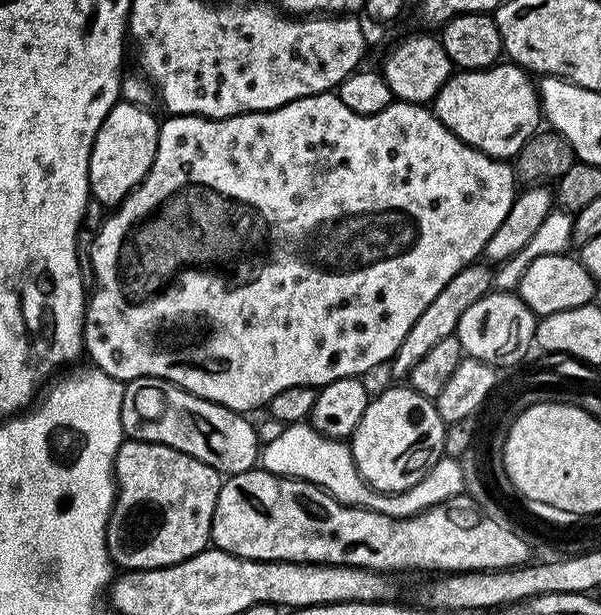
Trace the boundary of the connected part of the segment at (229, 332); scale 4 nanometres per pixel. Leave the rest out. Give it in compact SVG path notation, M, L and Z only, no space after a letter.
M322 94L319 96L304 96L295 102L276 108L274 112L244 112L242 116L232 116L222 120L209 120L205 116L174 116L170 115L169 120L162 119L159 124L159 146L155 150L155 162L143 178L139 188L126 198L122 204L108 213L109 217L101 224L101 229L97 232L97 237L93 240L93 253L89 260L93 263L93 280L97 283L97 289L92 289L85 306L85 347L84 351L90 356L92 363L106 372L111 378L128 382L138 380L140 376L154 376L160 380L169 380L173 384L178 384L183 390L195 394L204 400L210 400L216 404L222 404L225 408L230 408L232 412L242 414L252 413L252 408L264 409L279 390L287 390L291 386L320 386L330 384L339 378L358 378L364 377L364 372L369 372L372 368L377 368L380 364L388 365L392 361L393 355L399 350L403 338L407 338L407 330L415 326L415 318L435 302L435 294L451 282L451 278L460 268L474 263L484 253L487 242L495 230L499 230L499 225L503 223L503 218L507 218L508 211L513 206L513 199L509 197L509 180L515 175L515 168L512 163L496 160L494 156L483 154L475 150L470 144L464 144L454 132L447 130L443 122L434 116L428 107L419 104L407 104L404 102L394 102L389 104L379 114L364 116L355 114L355 110L347 110L343 102L336 94Z

